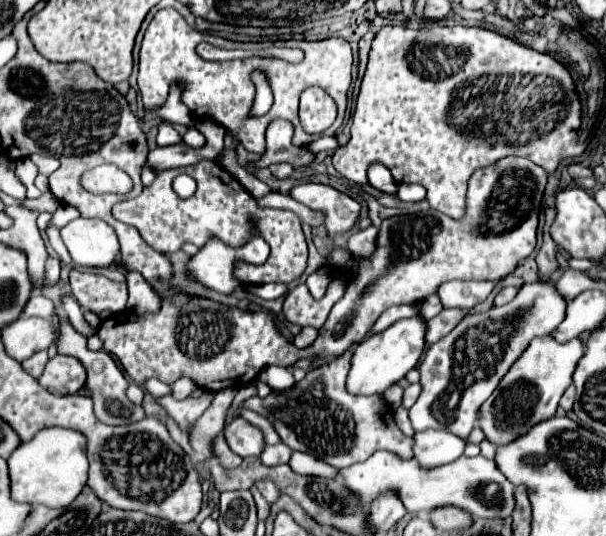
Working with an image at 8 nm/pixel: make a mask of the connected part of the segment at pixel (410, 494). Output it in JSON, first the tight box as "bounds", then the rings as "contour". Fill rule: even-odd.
{"bounds":[340,452,516,518],"contour":[[[376,452],[366,462],[358,462],[346,470],[340,470],[340,476],[342,480],[346,480],[348,490],[360,496],[360,502],[364,506],[370,506],[370,502],[380,492],[394,488],[400,494],[406,510],[412,514],[428,514],[438,506],[454,504],[462,506],[476,518],[508,518],[516,508],[514,484],[498,470],[494,460],[488,460],[484,456],[460,456],[456,462],[438,466],[434,470],[422,470],[414,460],[400,460],[390,452]],[[490,484],[494,484],[494,506],[490,494],[486,492]]]}

